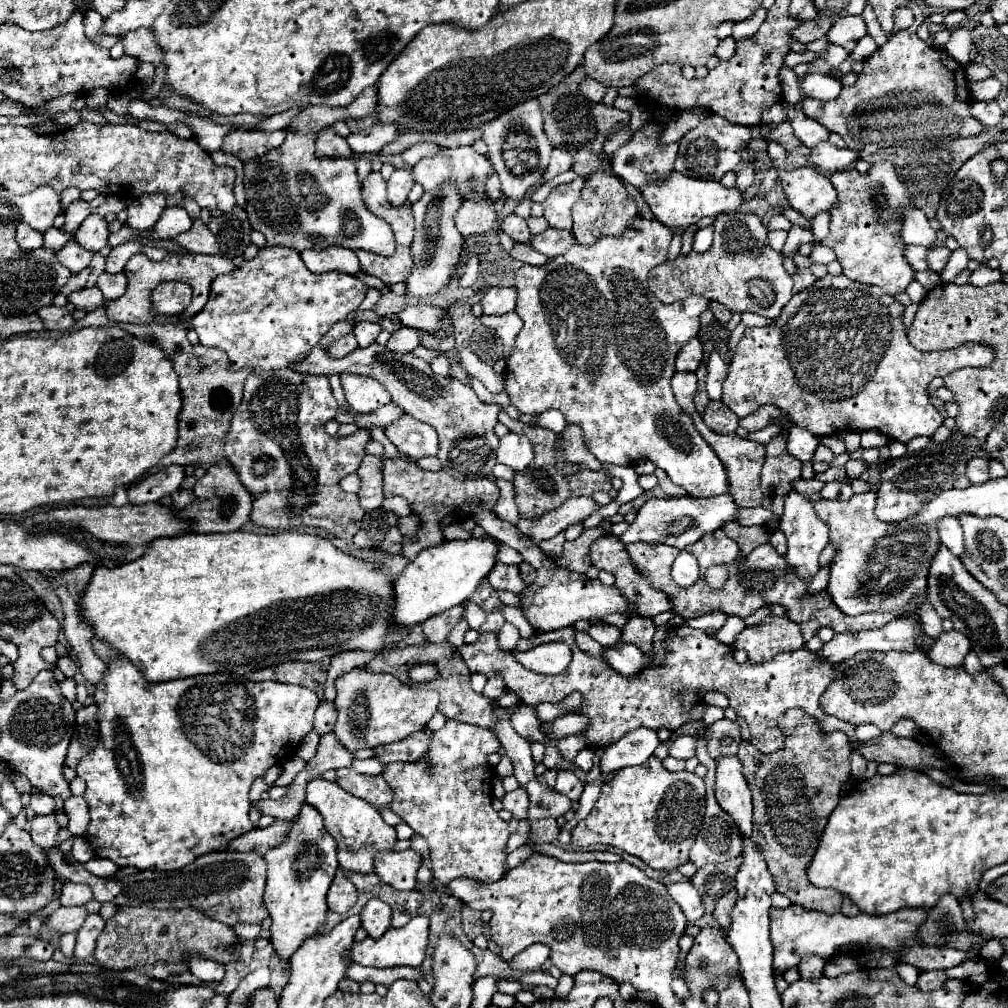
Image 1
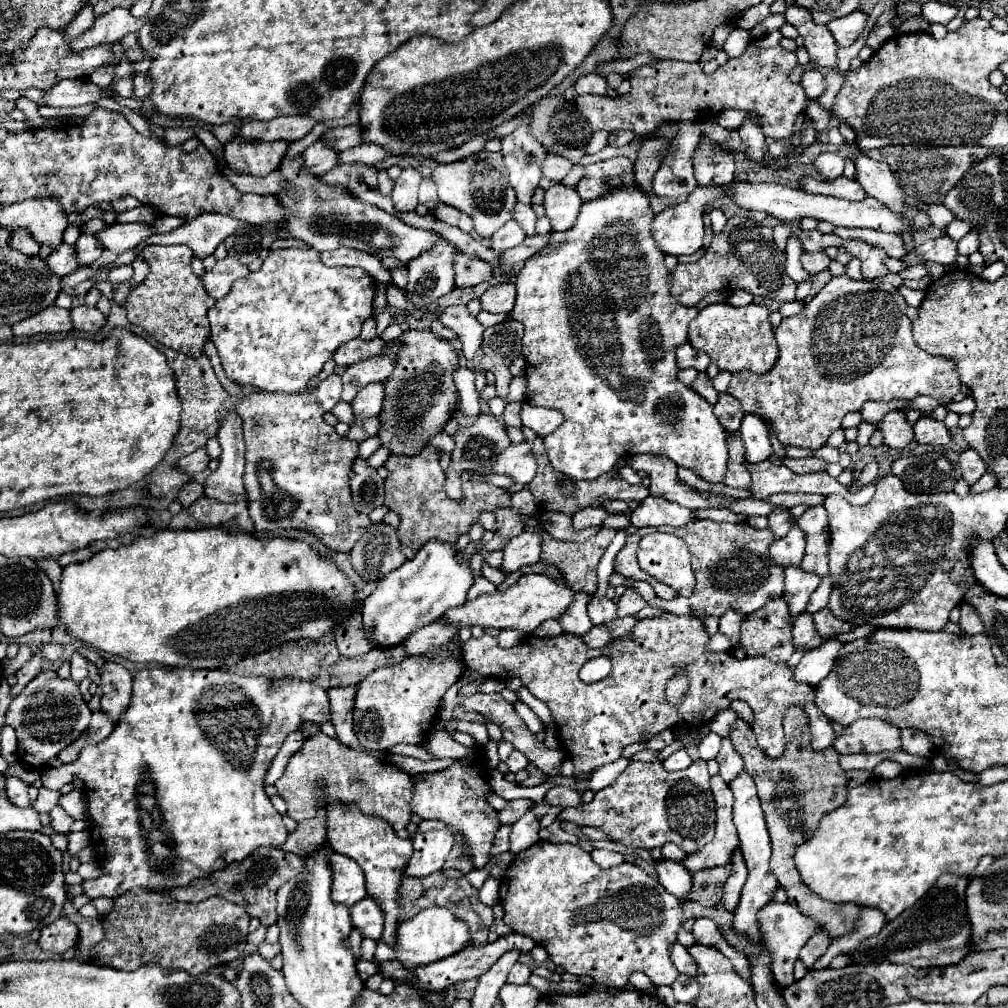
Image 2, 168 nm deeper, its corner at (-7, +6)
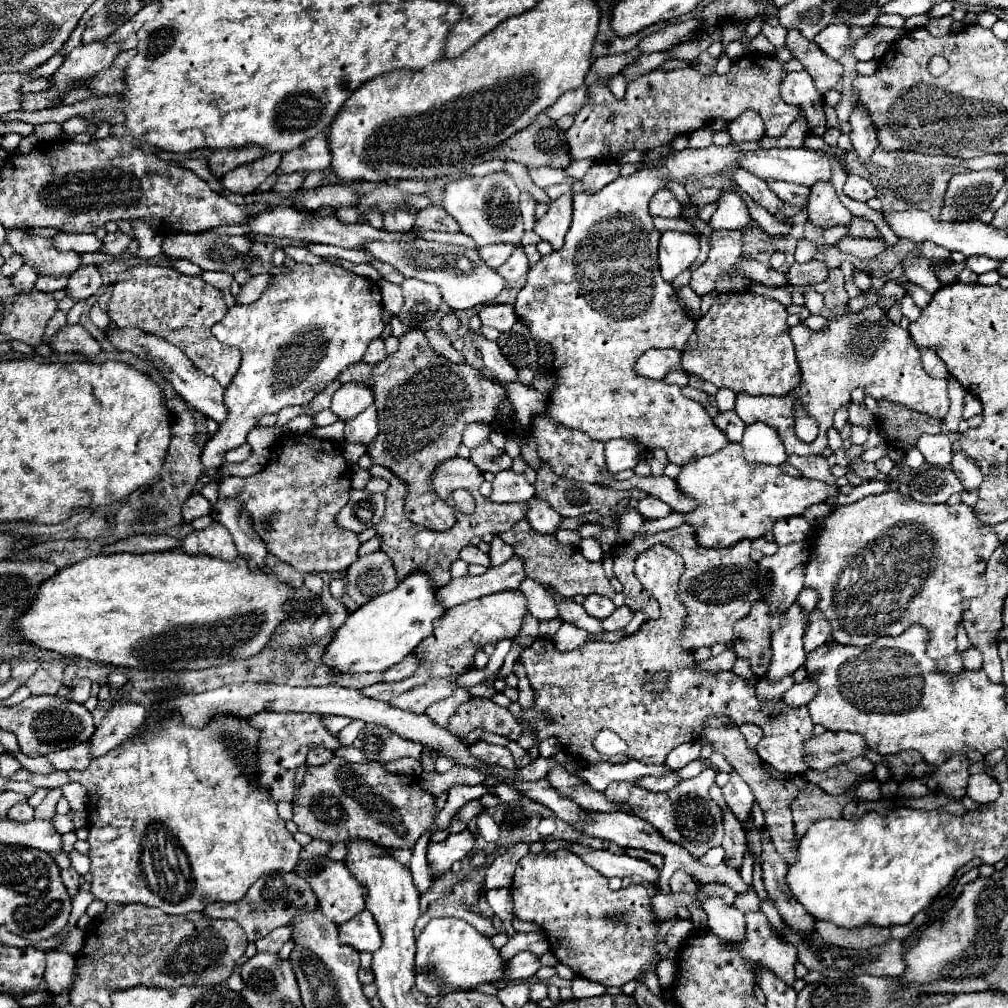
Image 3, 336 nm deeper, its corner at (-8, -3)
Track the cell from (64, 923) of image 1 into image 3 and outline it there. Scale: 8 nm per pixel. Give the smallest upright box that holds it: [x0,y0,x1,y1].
[45,950,75,994]

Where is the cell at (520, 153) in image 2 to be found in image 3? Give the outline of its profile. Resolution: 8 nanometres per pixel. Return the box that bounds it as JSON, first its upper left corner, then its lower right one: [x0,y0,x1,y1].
[519,192,535,230]

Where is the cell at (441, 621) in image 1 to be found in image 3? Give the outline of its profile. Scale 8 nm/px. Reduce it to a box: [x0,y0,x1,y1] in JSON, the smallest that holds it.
[383,654,417,682]

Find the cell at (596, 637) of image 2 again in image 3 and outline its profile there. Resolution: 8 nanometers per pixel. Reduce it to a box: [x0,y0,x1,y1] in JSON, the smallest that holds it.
[553,624,589,652]

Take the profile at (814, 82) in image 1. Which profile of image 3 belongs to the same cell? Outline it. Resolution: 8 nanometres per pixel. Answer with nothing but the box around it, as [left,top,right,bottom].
[781,70,827,136]

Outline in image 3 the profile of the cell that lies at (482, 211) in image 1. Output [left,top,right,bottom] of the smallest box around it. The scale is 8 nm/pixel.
[415,204,459,232]

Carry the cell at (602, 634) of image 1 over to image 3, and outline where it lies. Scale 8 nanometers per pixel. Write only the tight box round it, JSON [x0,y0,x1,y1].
[583,594,615,620]

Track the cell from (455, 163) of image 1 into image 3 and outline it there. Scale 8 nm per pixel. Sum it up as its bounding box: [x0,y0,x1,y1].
[443,172,523,246]

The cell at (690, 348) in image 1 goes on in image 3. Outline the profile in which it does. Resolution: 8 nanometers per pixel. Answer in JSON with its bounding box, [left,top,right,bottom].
[635,350,685,380]

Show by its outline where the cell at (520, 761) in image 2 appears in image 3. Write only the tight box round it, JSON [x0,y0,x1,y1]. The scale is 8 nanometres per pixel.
[469,742,517,770]

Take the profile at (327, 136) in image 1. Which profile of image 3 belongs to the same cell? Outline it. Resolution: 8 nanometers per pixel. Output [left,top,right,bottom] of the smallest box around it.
[273,172,307,192]

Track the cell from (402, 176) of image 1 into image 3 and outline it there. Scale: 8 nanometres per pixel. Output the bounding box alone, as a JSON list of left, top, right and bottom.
[383,208,417,232]

